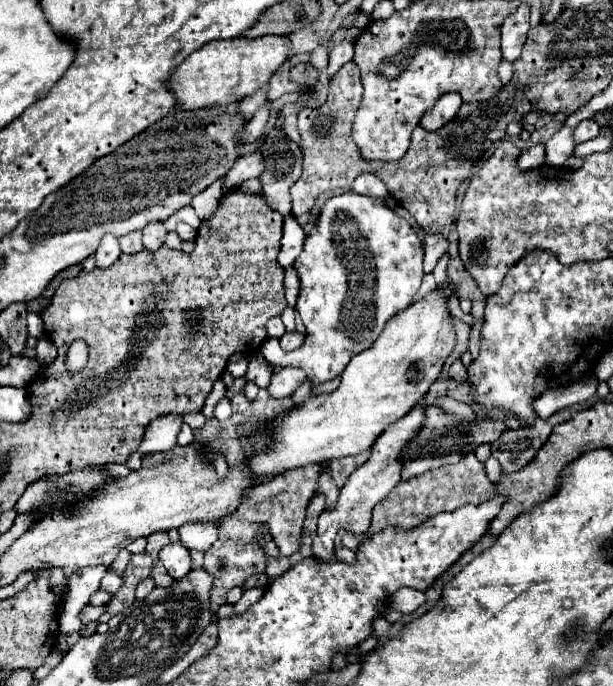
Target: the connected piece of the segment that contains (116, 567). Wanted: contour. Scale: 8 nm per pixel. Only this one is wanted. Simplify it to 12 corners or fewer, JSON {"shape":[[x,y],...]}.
{"shape":[[123,548],[113,560],[113,572],[123,576],[131,552]]}

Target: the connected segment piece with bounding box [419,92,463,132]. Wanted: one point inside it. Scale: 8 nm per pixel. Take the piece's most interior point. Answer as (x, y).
(447, 106)

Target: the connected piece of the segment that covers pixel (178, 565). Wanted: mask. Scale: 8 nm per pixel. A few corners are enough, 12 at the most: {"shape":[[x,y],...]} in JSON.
{"shape":[[181,542],[163,546],[159,560],[177,580],[191,572]]}

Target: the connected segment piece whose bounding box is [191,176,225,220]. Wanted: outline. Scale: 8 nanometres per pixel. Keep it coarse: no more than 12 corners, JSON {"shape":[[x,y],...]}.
{"shape":[[215,180],[199,192],[191,206],[201,220],[209,218],[221,202],[223,182]]}

